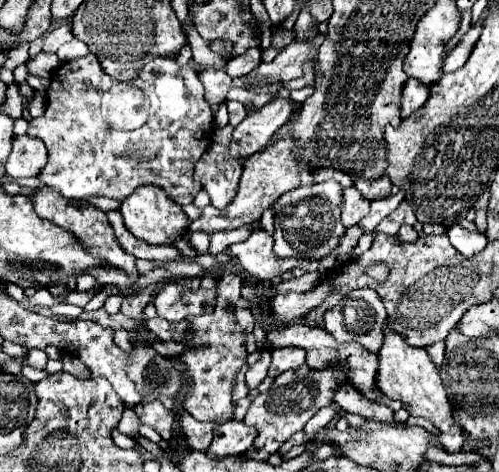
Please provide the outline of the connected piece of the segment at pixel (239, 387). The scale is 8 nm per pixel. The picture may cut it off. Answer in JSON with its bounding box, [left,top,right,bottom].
[232,363,249,402]

